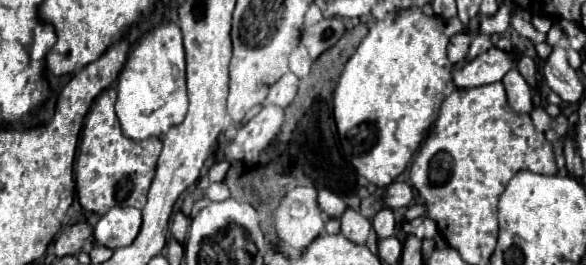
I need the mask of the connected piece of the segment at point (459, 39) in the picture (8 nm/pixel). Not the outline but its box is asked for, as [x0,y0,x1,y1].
[448,32,470,64]

